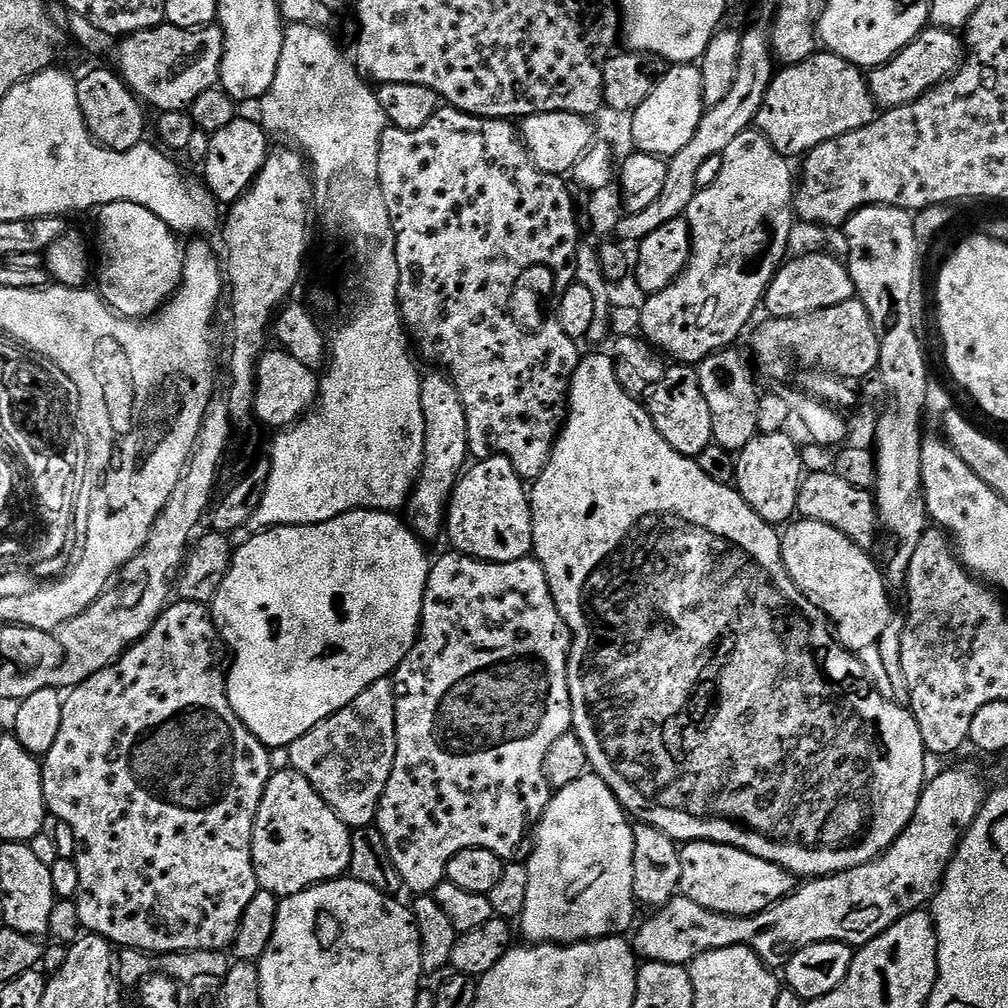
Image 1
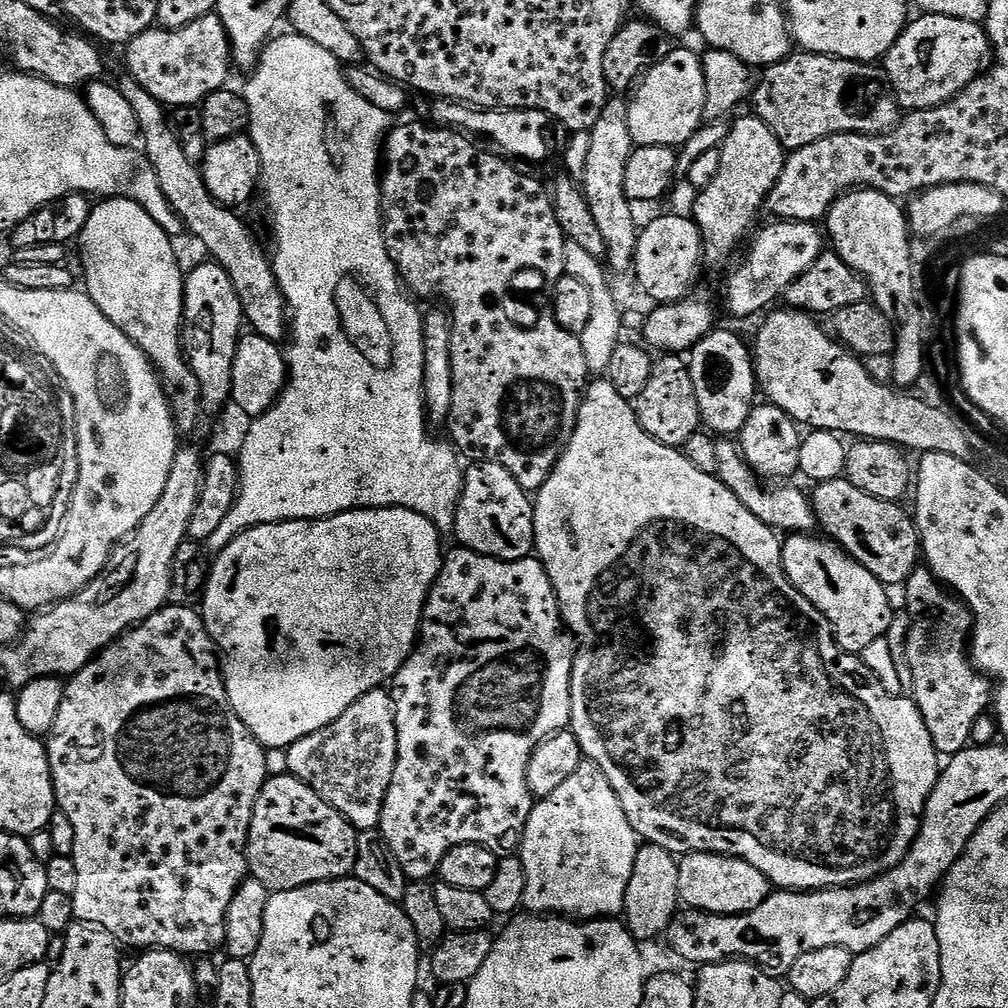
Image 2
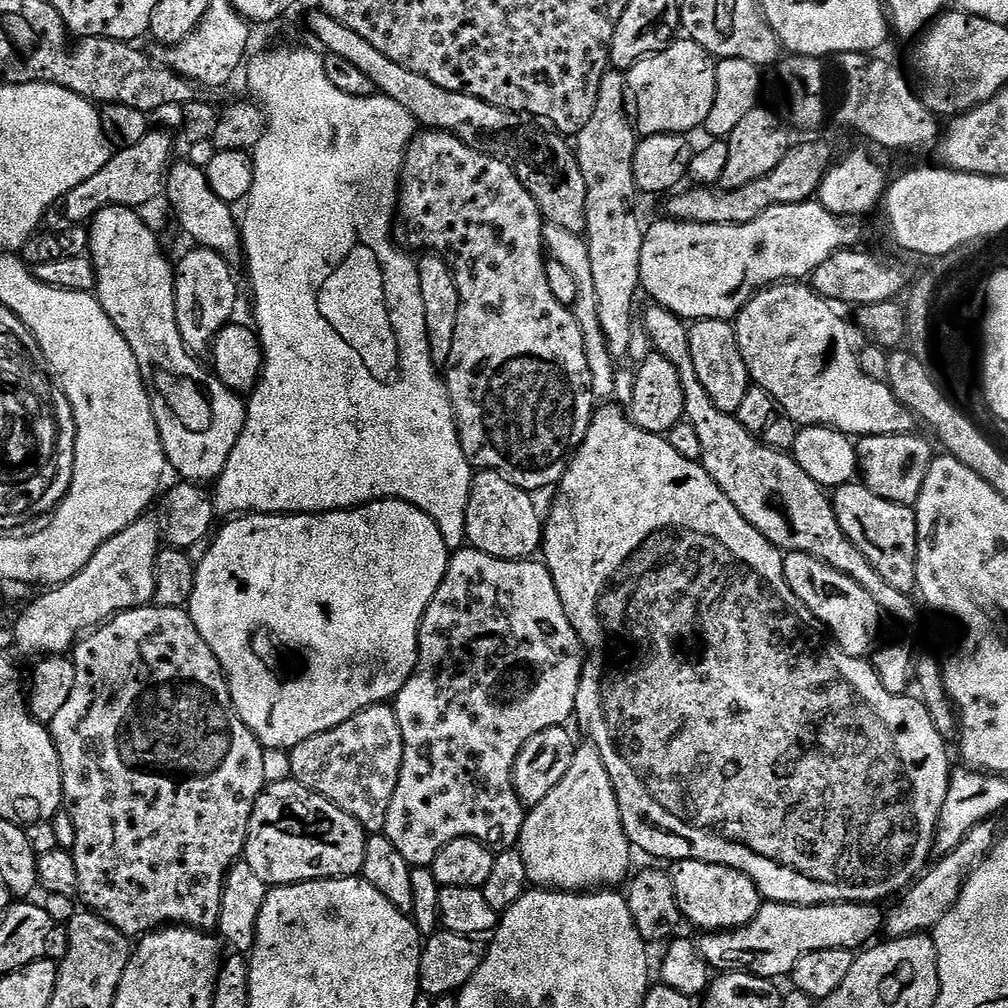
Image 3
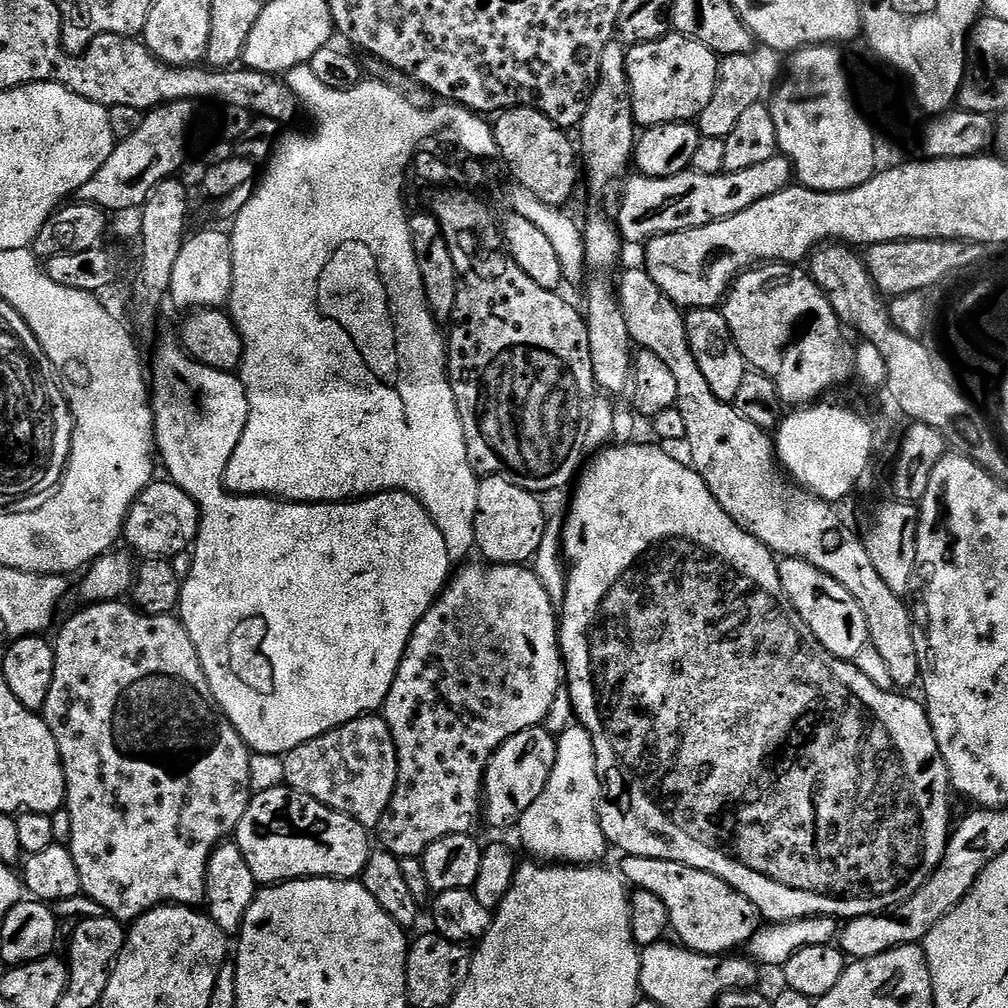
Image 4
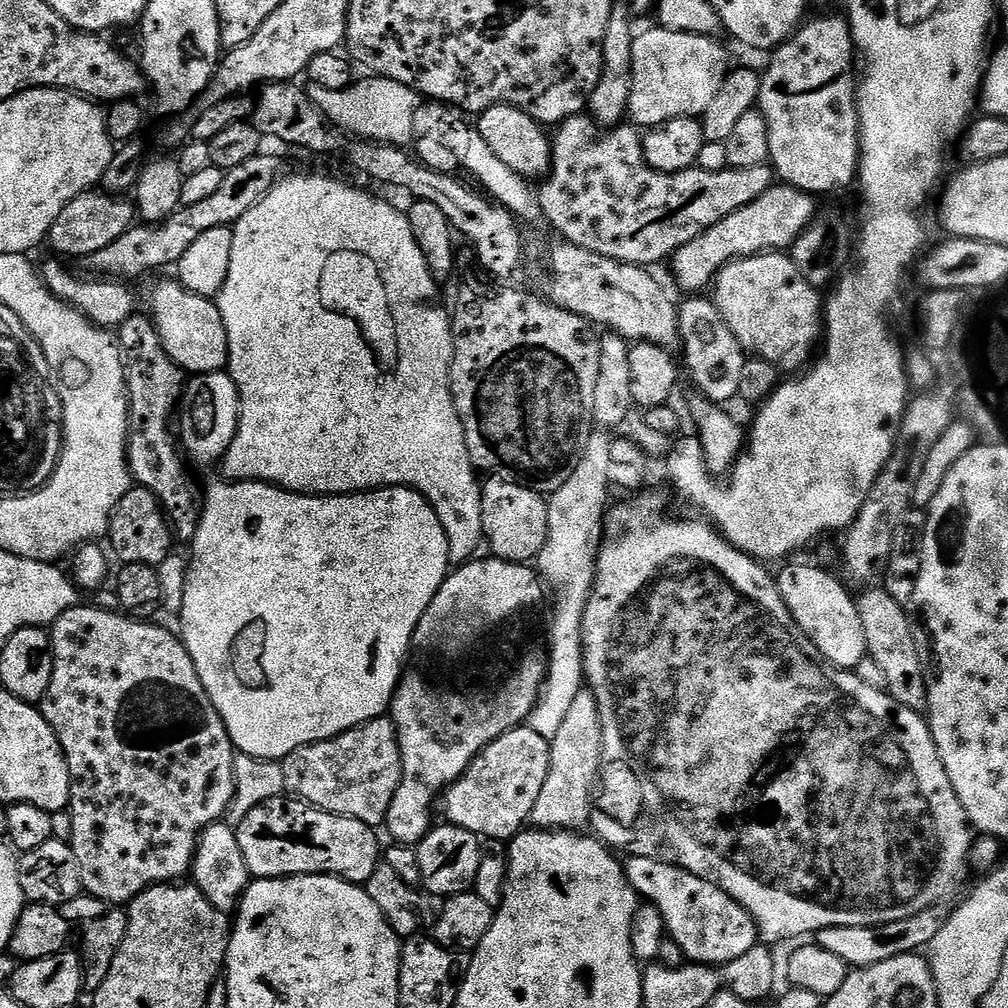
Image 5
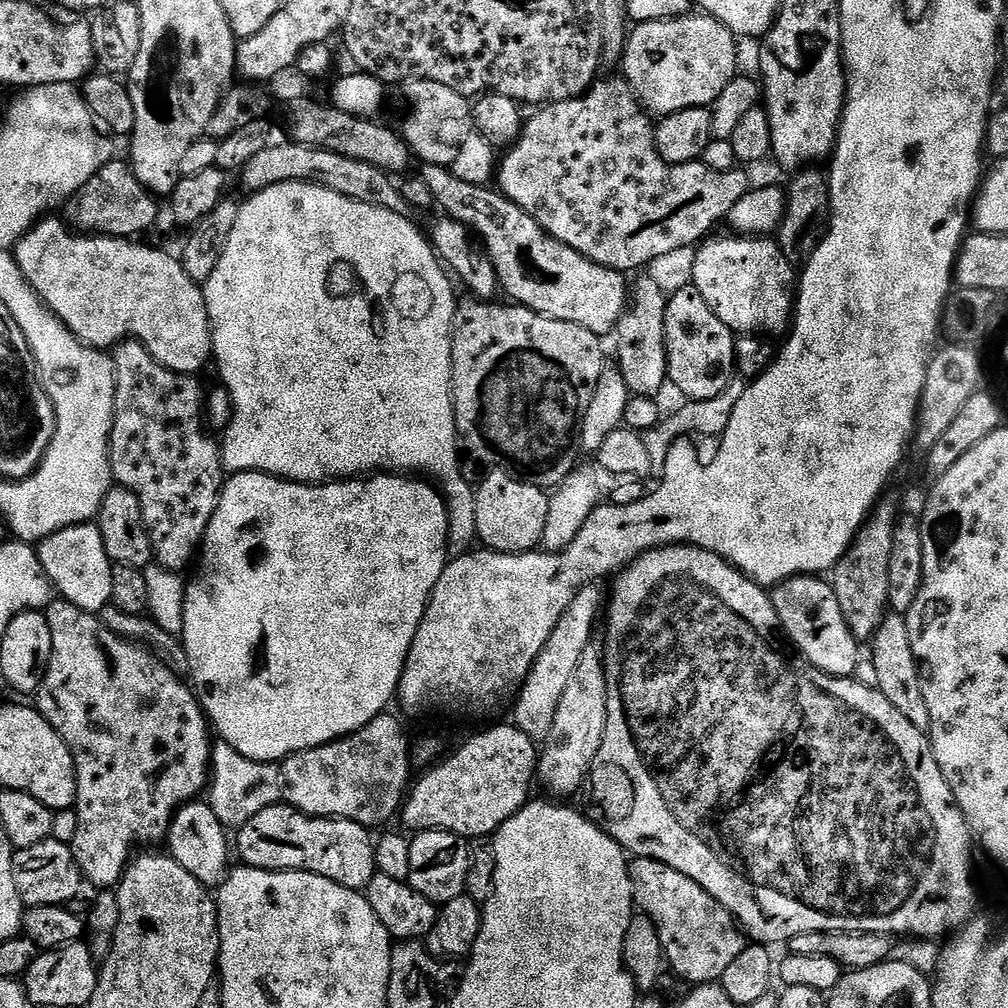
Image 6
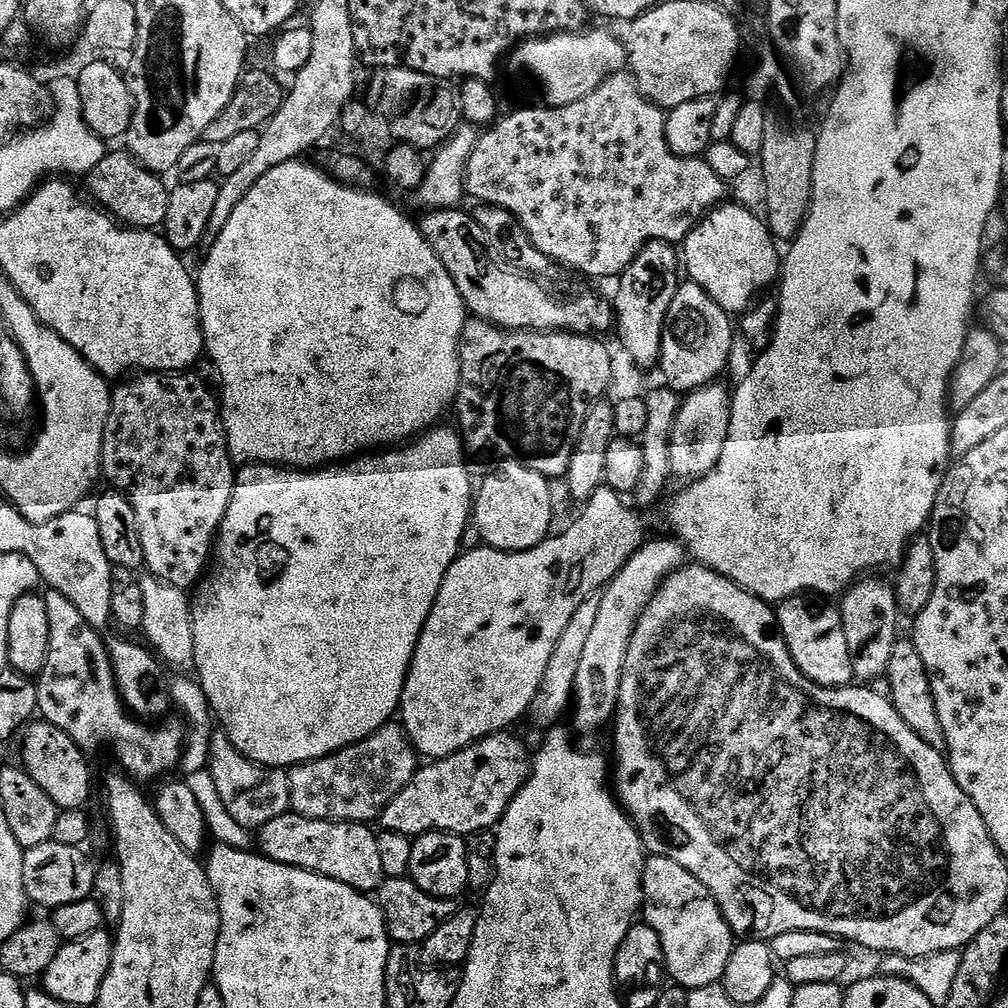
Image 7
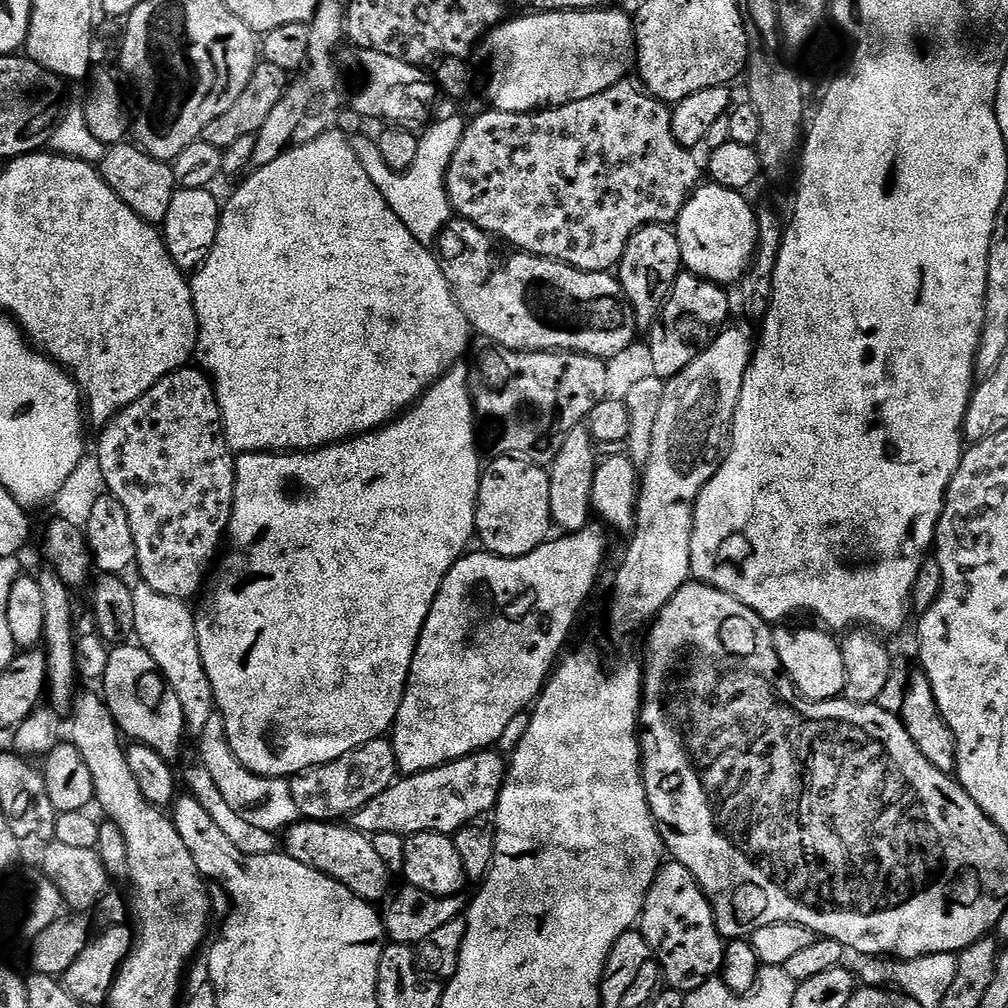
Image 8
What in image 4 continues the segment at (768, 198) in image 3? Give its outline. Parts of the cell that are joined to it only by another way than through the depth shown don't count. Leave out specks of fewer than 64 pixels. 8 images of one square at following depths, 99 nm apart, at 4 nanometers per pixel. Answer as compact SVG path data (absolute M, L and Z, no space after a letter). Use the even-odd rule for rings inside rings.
M779 154L766 158L766 162L758 162L758 166L746 166L746 170L737 172L722 171L717 176L693 170L674 174L674 178L632 174L623 181L624 193L620 196L620 209L614 212L614 219L621 237L629 245L644 246L659 236L710 226L734 214L742 214L742 210L750 210L750 206L762 202L762 198L770 198L770 194L778 194L789 187L793 180L792 163Z

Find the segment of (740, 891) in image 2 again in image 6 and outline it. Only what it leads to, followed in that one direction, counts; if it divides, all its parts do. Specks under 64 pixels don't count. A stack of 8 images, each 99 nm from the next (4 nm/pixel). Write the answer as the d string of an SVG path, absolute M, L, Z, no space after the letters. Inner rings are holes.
M636 858L628 869L635 907L654 922L667 967L689 980L692 986L719 981L719 976L727 977L737 958L744 954L746 937L726 906L706 894L686 874L678 874L678 870L657 860Z

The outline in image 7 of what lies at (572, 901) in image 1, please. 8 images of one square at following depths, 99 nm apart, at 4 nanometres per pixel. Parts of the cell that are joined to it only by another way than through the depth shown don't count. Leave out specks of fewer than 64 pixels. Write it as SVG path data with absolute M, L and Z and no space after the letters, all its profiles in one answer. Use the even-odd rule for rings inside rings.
M645 539L638 551L628 559L626 566L622 566L619 574L605 584L599 593L598 615L586 641L572 691L572 720L584 736L594 735L607 720L609 723L615 717L618 694L622 690L622 666L626 664L626 650L638 626L638 618L642 618L650 598L654 598L660 589L660 583L685 563L684 545L679 539L671 539Z

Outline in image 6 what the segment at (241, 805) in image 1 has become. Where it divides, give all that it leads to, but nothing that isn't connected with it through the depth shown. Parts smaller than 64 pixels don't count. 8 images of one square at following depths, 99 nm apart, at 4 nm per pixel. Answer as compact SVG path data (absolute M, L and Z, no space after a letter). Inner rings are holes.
M63 598L53 599L46 609L46 615L50 622L50 634L52 635L52 657L48 663L48 669L40 688L34 694L34 707L36 711L50 722L52 729L66 742L70 754L74 758L76 767L76 802L75 810L78 814L78 834L74 834L74 842L70 846L74 858L80 867L80 875L96 887L96 890L112 890L124 877L124 872L133 855L132 847L135 844L148 844L144 846L156 846L159 842L167 841L168 831L172 820L176 817L176 811L184 804L193 803L200 791L202 793L209 787L210 769L212 766L212 748L214 743L213 733L210 731L210 721L200 707L196 693L187 683L180 681L180 676L164 660L159 660L148 648L135 644L132 640L123 640L116 632L111 632L100 621L101 617L94 613L87 613L79 609Z

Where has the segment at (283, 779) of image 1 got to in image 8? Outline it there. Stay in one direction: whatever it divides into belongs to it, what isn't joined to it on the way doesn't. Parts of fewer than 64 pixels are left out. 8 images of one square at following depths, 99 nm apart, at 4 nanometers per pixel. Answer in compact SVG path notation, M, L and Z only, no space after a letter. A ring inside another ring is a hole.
M298 819L287 827L282 836L282 848L287 856L326 874L346 886L354 895L369 902L380 902L389 895L388 872L390 865L378 858L371 839L351 826L326 820Z

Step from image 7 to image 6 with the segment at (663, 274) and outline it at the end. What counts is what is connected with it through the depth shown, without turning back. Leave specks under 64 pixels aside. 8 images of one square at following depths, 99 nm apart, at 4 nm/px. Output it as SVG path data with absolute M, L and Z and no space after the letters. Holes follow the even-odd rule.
M644 276L637 284L630 288L628 306L620 315L620 321L616 324L614 333L616 340L616 356L622 378L626 378L626 386L632 396L659 397L659 392L668 384L668 355L666 354L666 338L664 337L664 319L668 309L668 296L660 289L660 284L650 277Z

